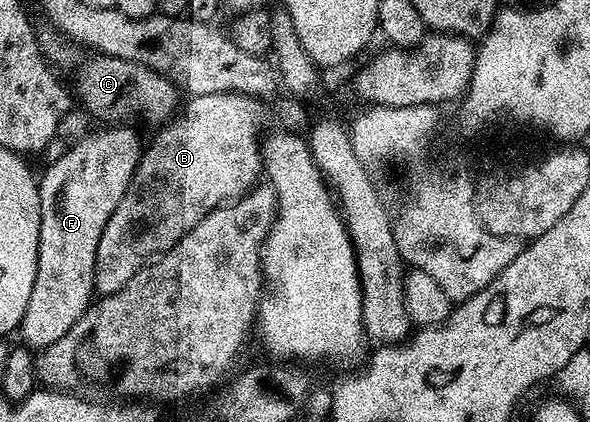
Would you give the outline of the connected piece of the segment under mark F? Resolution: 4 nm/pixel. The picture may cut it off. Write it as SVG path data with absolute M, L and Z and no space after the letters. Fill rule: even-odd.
M105 124L102 130L85 134L73 147L62 149L61 155L52 159L42 174L39 174L37 191L40 196L40 232L37 249L35 281L31 297L19 327L20 338L30 349L42 350L65 336L75 320L92 302L95 294L94 266L97 259L99 239L107 220L119 206L133 179L135 168L141 159L143 138L129 124Z

